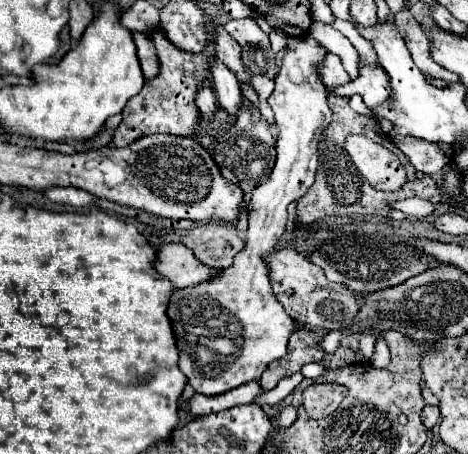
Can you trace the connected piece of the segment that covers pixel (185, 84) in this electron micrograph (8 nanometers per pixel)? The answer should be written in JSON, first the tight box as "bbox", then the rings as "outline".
{"bbox":[114,28,210,146],"outline":[[[158,28],[148,34],[154,42],[160,58],[160,74],[152,80],[144,82],[144,88],[126,102],[122,110],[122,122],[114,132],[114,146],[128,146],[130,142],[148,136],[148,134],[174,134],[174,136],[190,136],[192,128],[198,120],[198,108],[194,104],[196,86],[206,78],[210,62],[210,54],[190,54],[176,48]]]}

